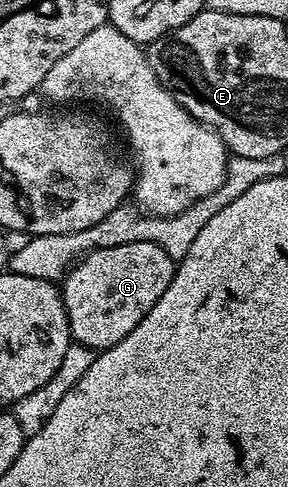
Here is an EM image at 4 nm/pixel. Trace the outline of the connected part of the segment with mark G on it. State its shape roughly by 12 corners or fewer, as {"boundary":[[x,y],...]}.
{"boundary":[[153,242],[98,248],[61,280],[72,341],[117,346],[169,290]]}

